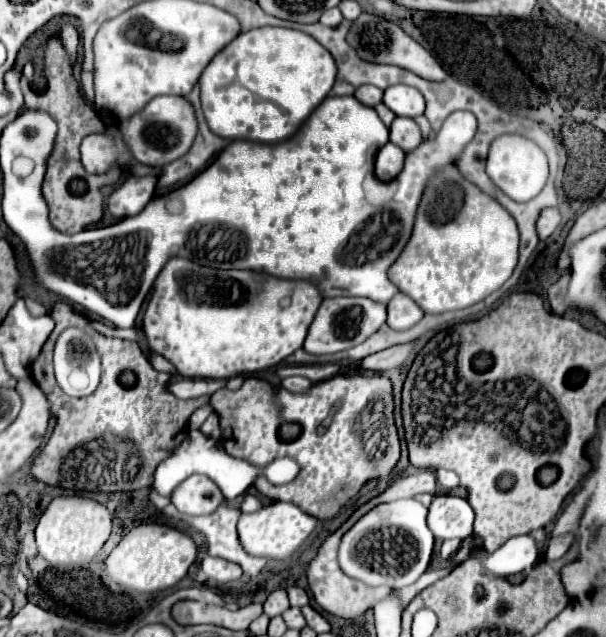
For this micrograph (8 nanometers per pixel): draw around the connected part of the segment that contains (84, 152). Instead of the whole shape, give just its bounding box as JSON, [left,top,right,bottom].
[81,127,157,175]

